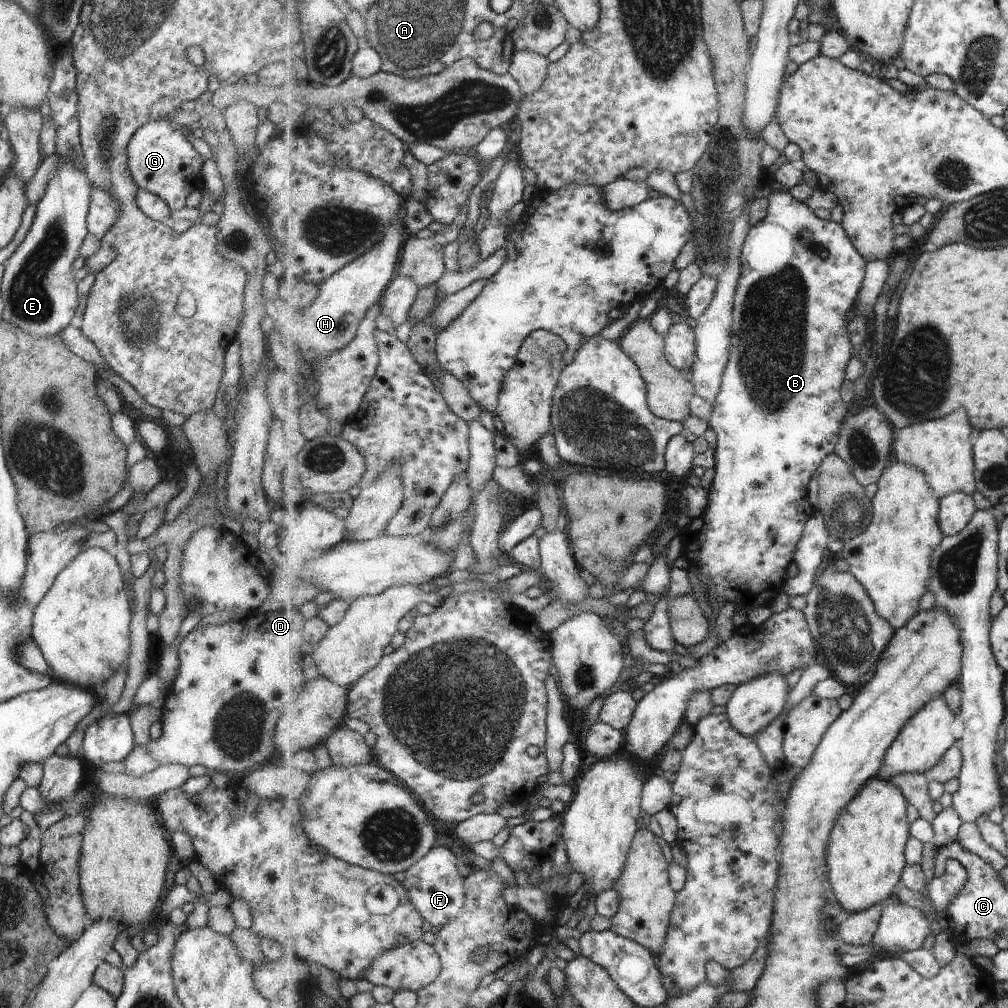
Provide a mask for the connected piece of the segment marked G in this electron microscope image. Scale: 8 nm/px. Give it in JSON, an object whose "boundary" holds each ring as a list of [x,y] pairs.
{"boundary":[[[161,118],[143,123],[126,144],[126,163],[133,182],[139,189],[158,196],[171,211],[183,208],[185,198],[193,190],[203,189],[199,174],[203,158],[193,149],[190,141],[181,125]]]}

